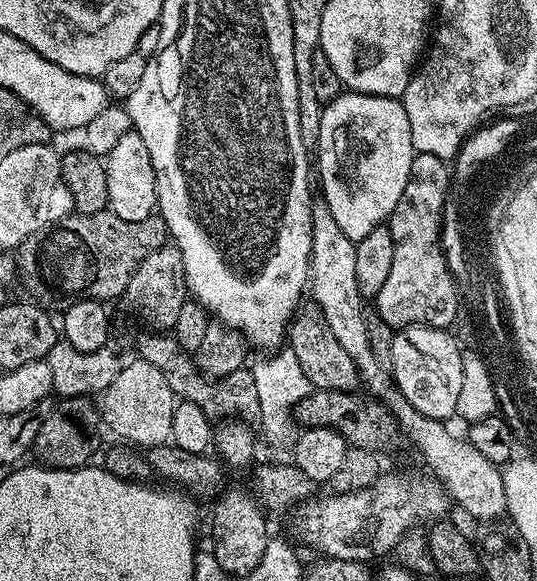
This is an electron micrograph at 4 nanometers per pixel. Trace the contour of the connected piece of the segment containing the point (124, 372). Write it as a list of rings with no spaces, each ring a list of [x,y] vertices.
[[[135,360],[119,369],[116,380],[105,390],[100,398],[100,418],[115,434],[115,439],[138,448],[161,446],[170,442],[172,432],[172,412],[176,399],[160,368],[143,360]]]

